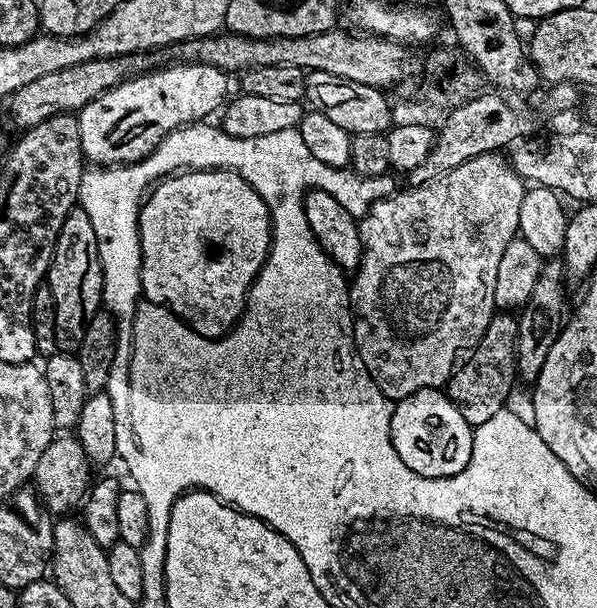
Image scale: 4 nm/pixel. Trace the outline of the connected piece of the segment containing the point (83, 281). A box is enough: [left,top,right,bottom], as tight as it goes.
[46,207,103,353]

